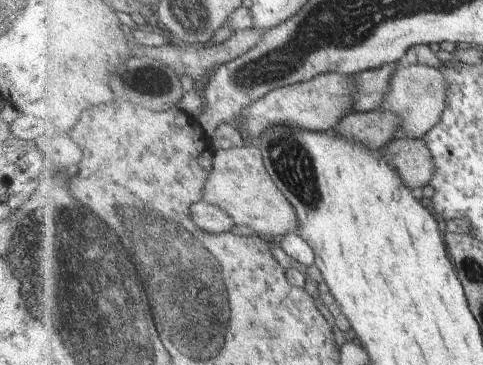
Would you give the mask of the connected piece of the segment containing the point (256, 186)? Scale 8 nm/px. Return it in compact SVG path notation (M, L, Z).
M259 145L216 151L203 201L224 208L234 218L235 224L249 226L255 230L255 234L264 238L285 236L291 232L299 234L298 212L271 178Z

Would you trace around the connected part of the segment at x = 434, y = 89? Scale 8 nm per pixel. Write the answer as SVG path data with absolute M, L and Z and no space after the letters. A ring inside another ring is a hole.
M405 61L397 64L390 82L390 92L377 110L391 111L402 118L399 135L423 138L435 125L439 124L446 109L448 82L440 67L411 65Z

